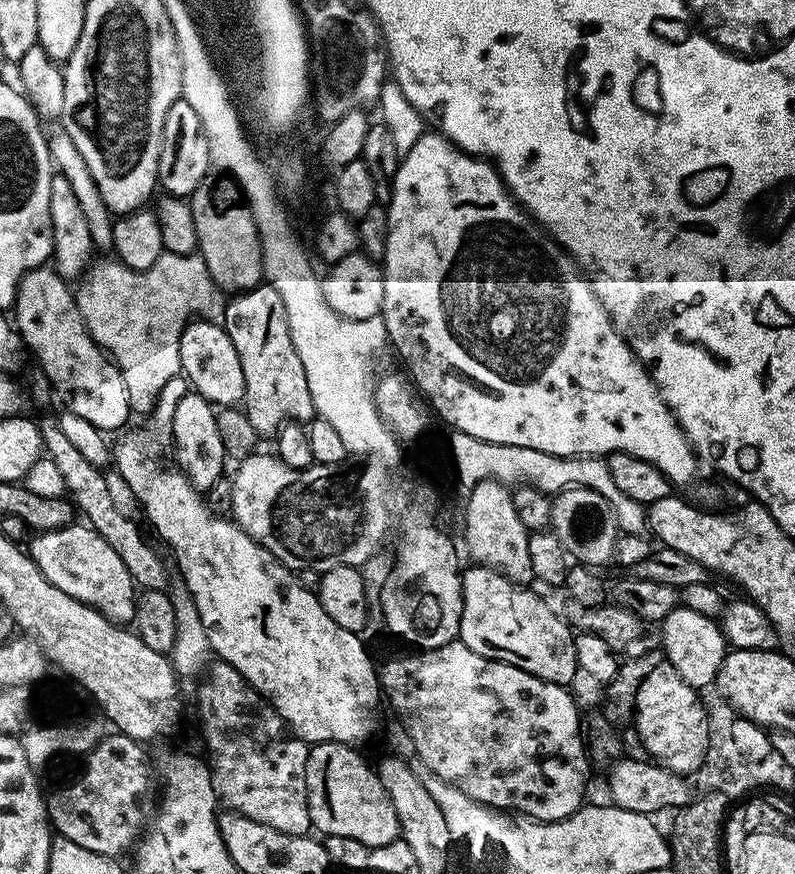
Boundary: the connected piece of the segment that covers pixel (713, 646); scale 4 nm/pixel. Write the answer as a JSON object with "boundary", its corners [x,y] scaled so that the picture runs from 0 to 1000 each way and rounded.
{"boundary":[[[853,693],[829,715],[830,732],[839,759],[858,771],[858,776],[869,787],[887,787],[889,783],[901,781],[901,772],[908,762],[911,752],[918,745],[918,738],[911,731],[911,722],[897,706],[878,703],[878,698]]]}

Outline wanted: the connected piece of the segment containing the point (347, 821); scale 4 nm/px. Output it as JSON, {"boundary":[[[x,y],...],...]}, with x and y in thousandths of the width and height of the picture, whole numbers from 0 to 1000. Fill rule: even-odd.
{"boundary":[[[413,847],[391,857],[390,888],[395,896],[387,904],[387,921],[394,926],[396,951],[408,957],[450,959],[465,971],[494,966],[506,957],[496,918],[491,918],[474,880],[469,875],[467,879],[443,855],[442,850]]]}

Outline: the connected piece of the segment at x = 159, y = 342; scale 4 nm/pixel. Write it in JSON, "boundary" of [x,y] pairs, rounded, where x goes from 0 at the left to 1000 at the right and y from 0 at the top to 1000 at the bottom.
{"boundary":[[[208,287],[194,304],[177,311],[161,307],[150,296],[140,296],[122,296],[109,308],[108,315],[99,322],[96,348],[121,395],[140,407],[151,420],[153,432],[158,432],[167,473],[186,474],[196,463],[199,451],[204,451],[204,442],[209,442],[214,432],[228,429],[226,384],[233,375],[243,364],[275,367],[282,360],[284,339],[264,318],[264,309],[259,309],[259,300],[249,291],[230,293]]]}

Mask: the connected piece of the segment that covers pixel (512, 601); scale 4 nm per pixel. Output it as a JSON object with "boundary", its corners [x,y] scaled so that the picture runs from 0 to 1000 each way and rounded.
{"boundary":[[[608,648],[592,649],[594,650],[585,649],[581,654],[584,661],[584,701],[579,708],[577,736],[591,739],[591,744],[596,744],[596,748],[606,748],[606,753],[616,753],[618,755],[625,755],[626,757],[636,757],[642,762],[652,762],[657,767],[672,771],[679,778],[686,778],[693,783],[718,784],[718,778],[722,777],[723,773],[727,773],[727,770],[730,769],[730,759],[725,752],[725,728],[708,704],[706,704],[701,697],[698,700],[698,698],[694,697],[677,678],[668,677],[670,675],[668,672],[650,668],[648,664],[642,664],[638,659],[631,659],[620,651],[610,650]]]}

